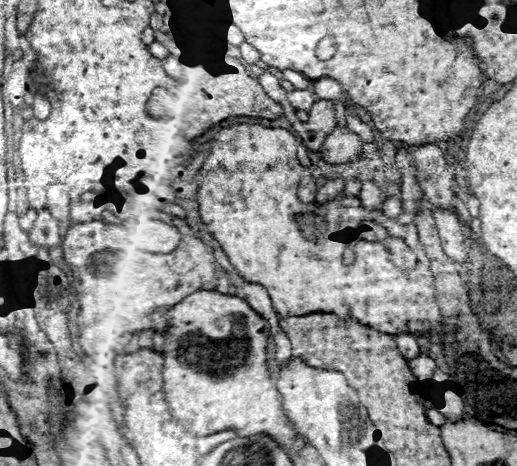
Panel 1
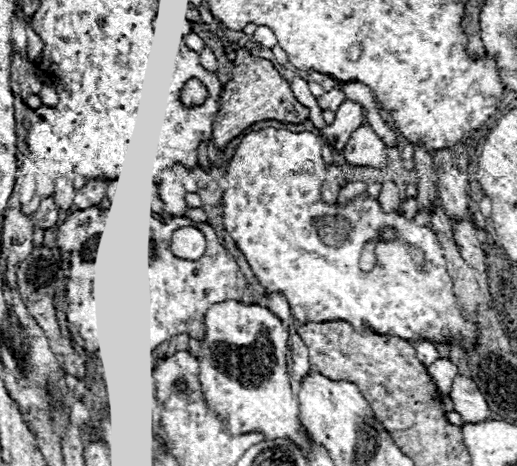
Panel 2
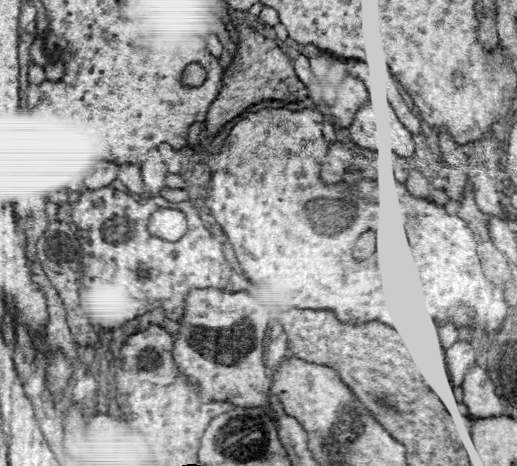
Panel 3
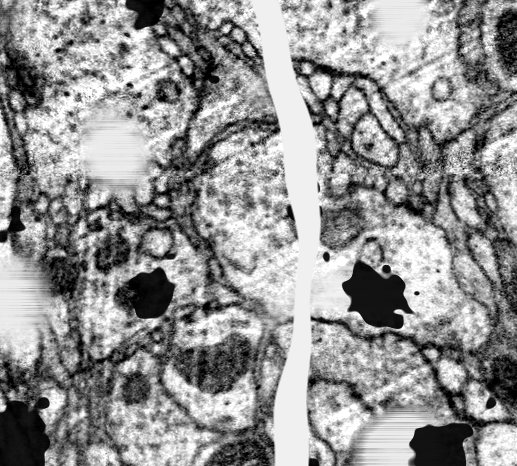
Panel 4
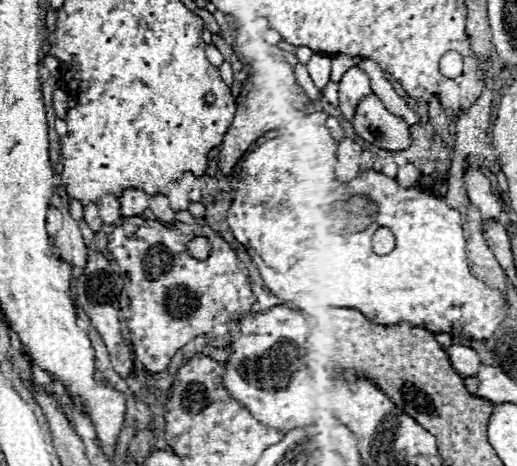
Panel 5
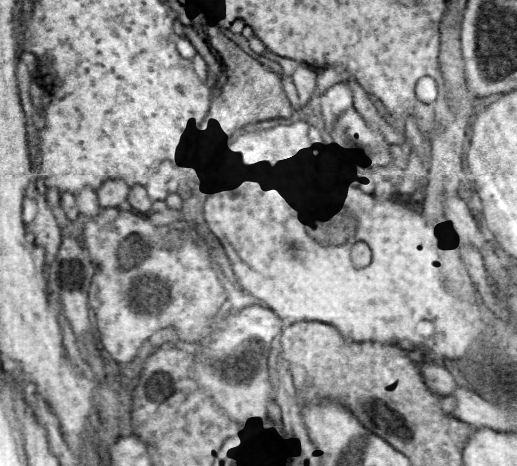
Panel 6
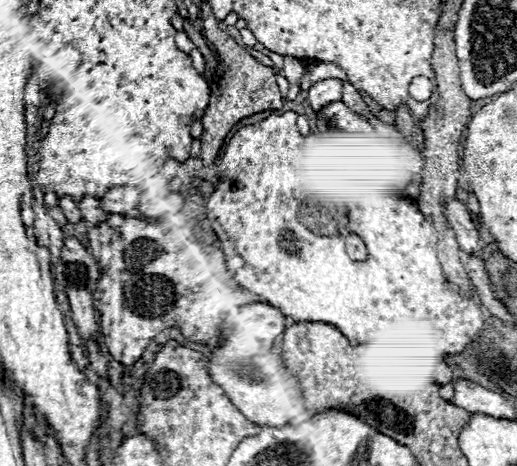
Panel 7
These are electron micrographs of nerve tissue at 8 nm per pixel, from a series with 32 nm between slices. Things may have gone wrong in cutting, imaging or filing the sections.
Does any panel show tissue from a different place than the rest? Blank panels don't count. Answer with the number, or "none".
none

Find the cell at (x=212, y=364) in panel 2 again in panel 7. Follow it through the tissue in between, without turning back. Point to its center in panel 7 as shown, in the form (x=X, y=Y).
(x=251, y=371)

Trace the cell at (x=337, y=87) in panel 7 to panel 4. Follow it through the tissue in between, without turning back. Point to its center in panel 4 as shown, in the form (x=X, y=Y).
(x=353, y=104)

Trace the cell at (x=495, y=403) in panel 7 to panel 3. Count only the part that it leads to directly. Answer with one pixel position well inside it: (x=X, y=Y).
(x=483, y=402)

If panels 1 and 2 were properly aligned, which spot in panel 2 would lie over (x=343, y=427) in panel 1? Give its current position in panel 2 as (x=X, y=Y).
(x=358, y=438)

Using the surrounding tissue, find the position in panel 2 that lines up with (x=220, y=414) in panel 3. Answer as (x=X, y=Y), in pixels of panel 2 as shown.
(x=252, y=444)

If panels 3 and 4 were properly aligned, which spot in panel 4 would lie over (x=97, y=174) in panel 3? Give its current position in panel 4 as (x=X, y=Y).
(x=93, y=195)

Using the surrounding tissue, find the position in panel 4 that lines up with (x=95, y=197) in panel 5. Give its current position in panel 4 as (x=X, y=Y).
(x=62, y=190)

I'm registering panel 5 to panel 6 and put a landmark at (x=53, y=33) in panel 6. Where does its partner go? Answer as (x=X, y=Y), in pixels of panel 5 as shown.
(x=78, y=39)

